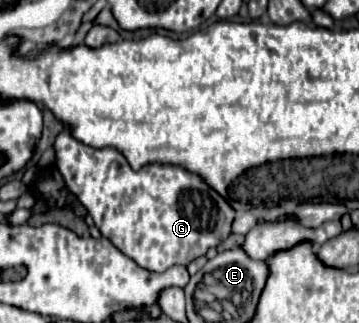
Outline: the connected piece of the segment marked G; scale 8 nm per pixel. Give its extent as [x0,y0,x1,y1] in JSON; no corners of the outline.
[55,129,235,271]

